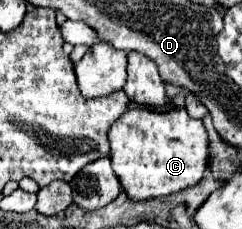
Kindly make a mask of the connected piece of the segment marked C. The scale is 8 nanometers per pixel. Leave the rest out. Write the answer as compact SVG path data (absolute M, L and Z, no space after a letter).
M131 107L131 111L111 127L109 143L113 171L131 201L147 201L193 187L207 169L209 139L205 127L201 119L191 119L185 109L161 113L145 107Z

